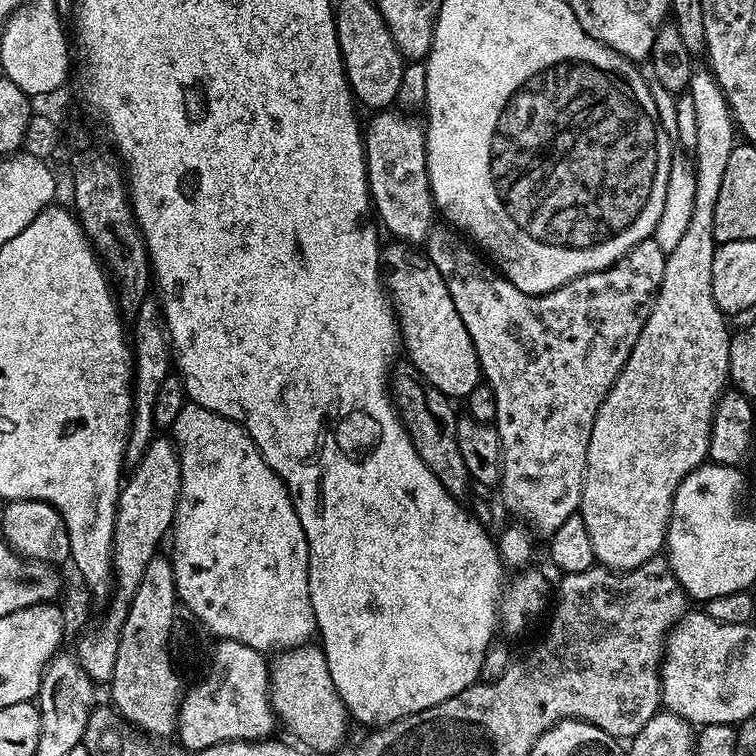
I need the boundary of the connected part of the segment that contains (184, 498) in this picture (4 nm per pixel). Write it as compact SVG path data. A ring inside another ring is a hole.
M191 402L184 404L183 410L172 427L172 436L176 441L180 452L180 465L182 466L182 486L180 497L176 507L176 519L170 529L170 541L172 540L172 552L170 559L176 583L176 592L179 603L197 616L203 627L213 632L220 640L233 640L242 642L254 650L265 654L276 654L281 650L298 648L309 643L308 640L317 635L316 619L314 618L314 606L310 602L310 582L308 581L308 543L306 534L302 530L302 522L292 505L292 495L282 482L282 478L262 458L257 444L253 442L249 434L240 424L233 422L217 412L207 410L204 406L198 406Z

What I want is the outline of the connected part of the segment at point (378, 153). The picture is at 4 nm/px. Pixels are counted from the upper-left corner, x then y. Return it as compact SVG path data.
M380 110L375 113L372 121L367 121L363 129L364 161L368 167L368 191L372 193L372 203L379 223L393 232L397 241L408 246L420 246L432 233L434 221L438 216L436 205L432 202L430 178L426 166L426 128L423 123L415 120L415 115L404 110Z

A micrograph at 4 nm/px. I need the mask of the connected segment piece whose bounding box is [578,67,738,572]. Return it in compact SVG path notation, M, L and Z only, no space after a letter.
M697 67L689 80L687 92L690 98L694 98L694 111L696 111L697 132L694 146L690 150L694 157L696 166L696 186L694 188L694 214L690 214L690 226L686 226L686 234L682 234L678 246L674 246L672 252L667 253L664 258L664 277L660 292L656 301L652 303L650 314L646 318L646 326L642 326L642 334L638 334L638 342L634 342L634 350L630 350L630 358L622 366L618 378L612 384L612 389L606 394L604 407L601 408L599 416L594 418L594 430L590 430L590 446L586 454L586 474L582 486L582 498L580 499L580 510L578 515L582 522L586 522L586 530L590 533L590 543L594 546L596 564L605 568L611 568L618 572L632 572L642 562L650 562L661 555L668 538L668 523L672 513L674 494L678 486L686 478L686 474L693 472L700 464L708 460L708 447L710 446L710 430L712 429L712 415L716 409L716 403L726 391L729 383L728 367L730 366L730 331L725 313L714 302L714 290L712 289L712 263L717 250L716 239L712 233L714 226L714 205L718 202L718 189L722 187L722 178L726 174L726 162L730 154L736 149L738 143L738 129L736 121L732 117L732 109L728 106L728 100L724 97L724 91L720 89L716 75L707 67Z

